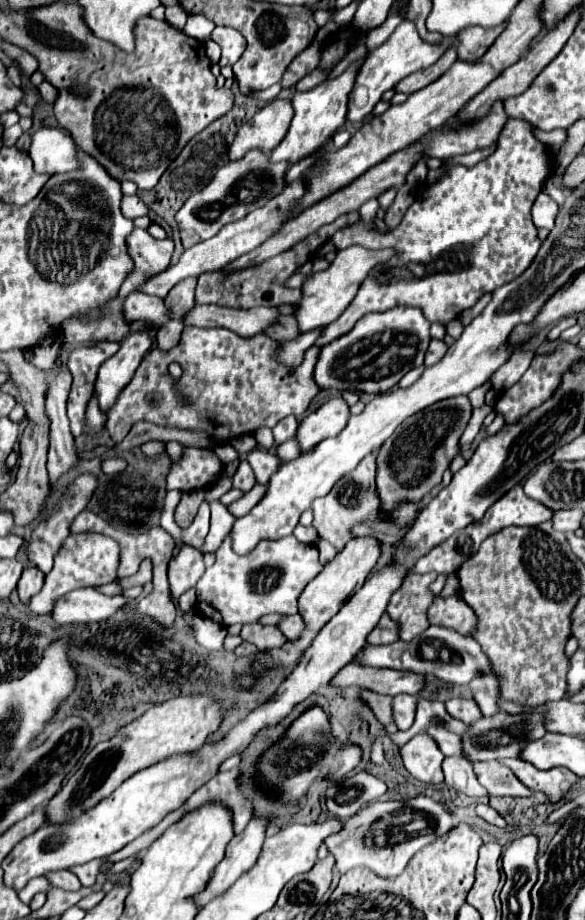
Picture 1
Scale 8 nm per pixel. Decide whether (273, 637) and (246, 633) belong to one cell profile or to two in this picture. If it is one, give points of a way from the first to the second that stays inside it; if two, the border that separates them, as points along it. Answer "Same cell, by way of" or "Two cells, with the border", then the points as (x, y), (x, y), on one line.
Same cell, by way of (259, 634)

